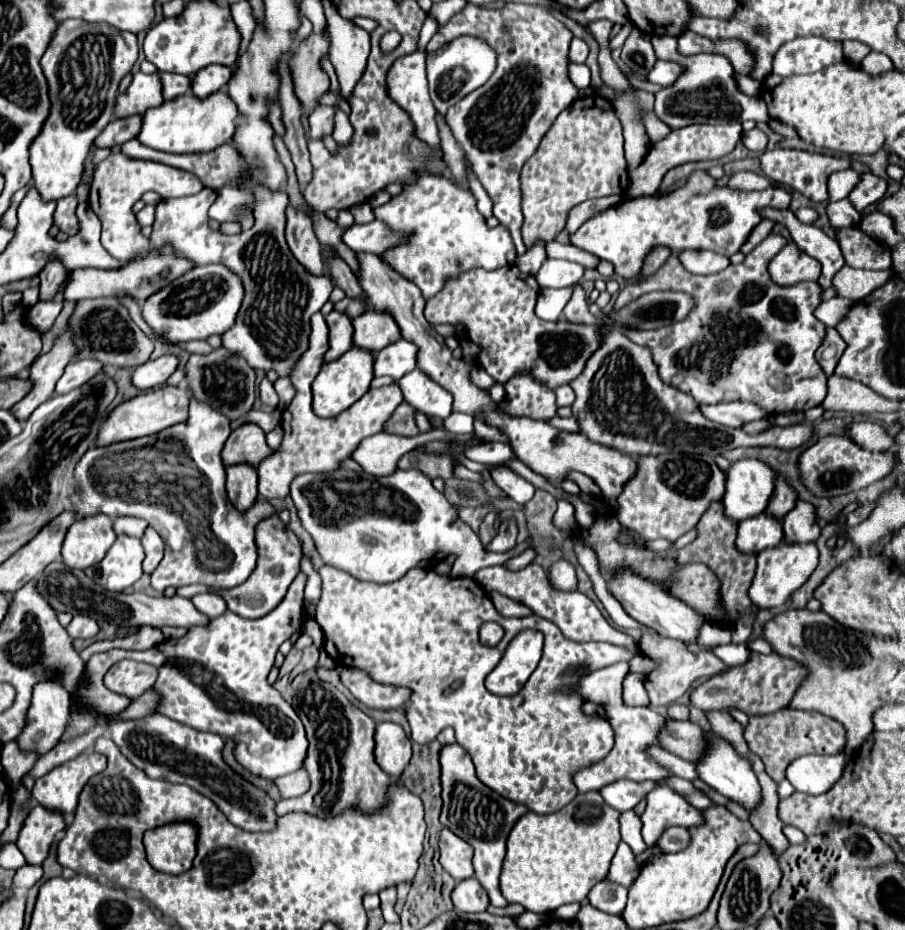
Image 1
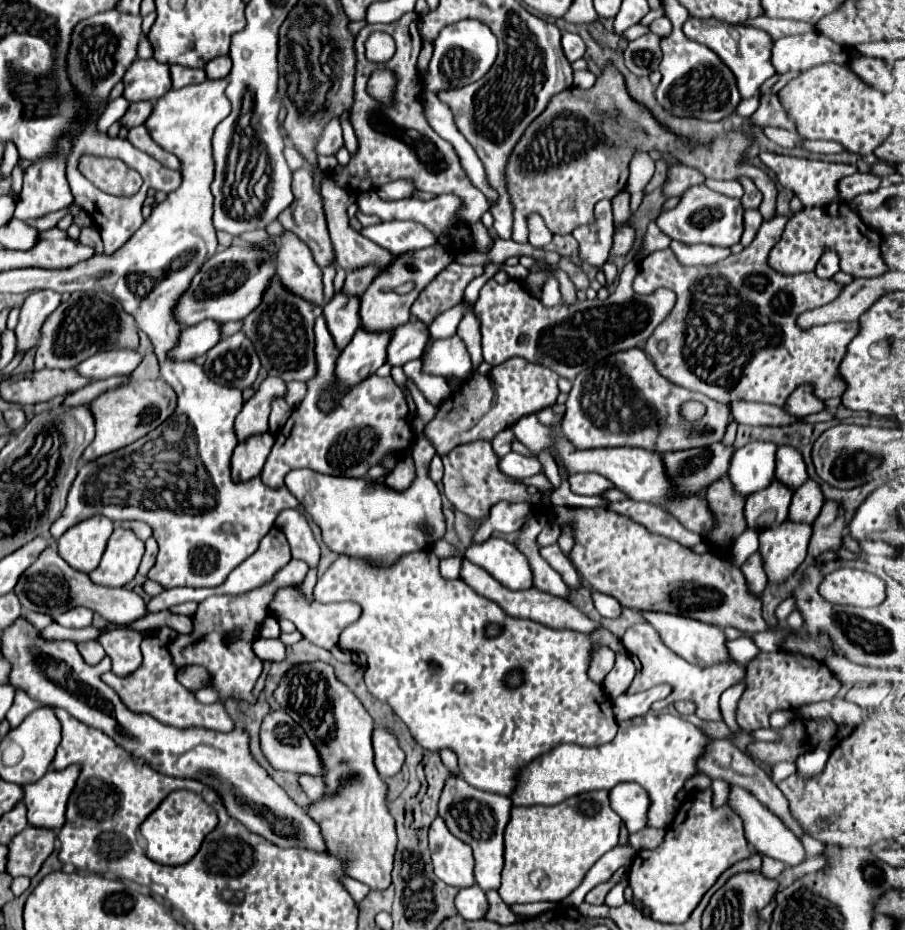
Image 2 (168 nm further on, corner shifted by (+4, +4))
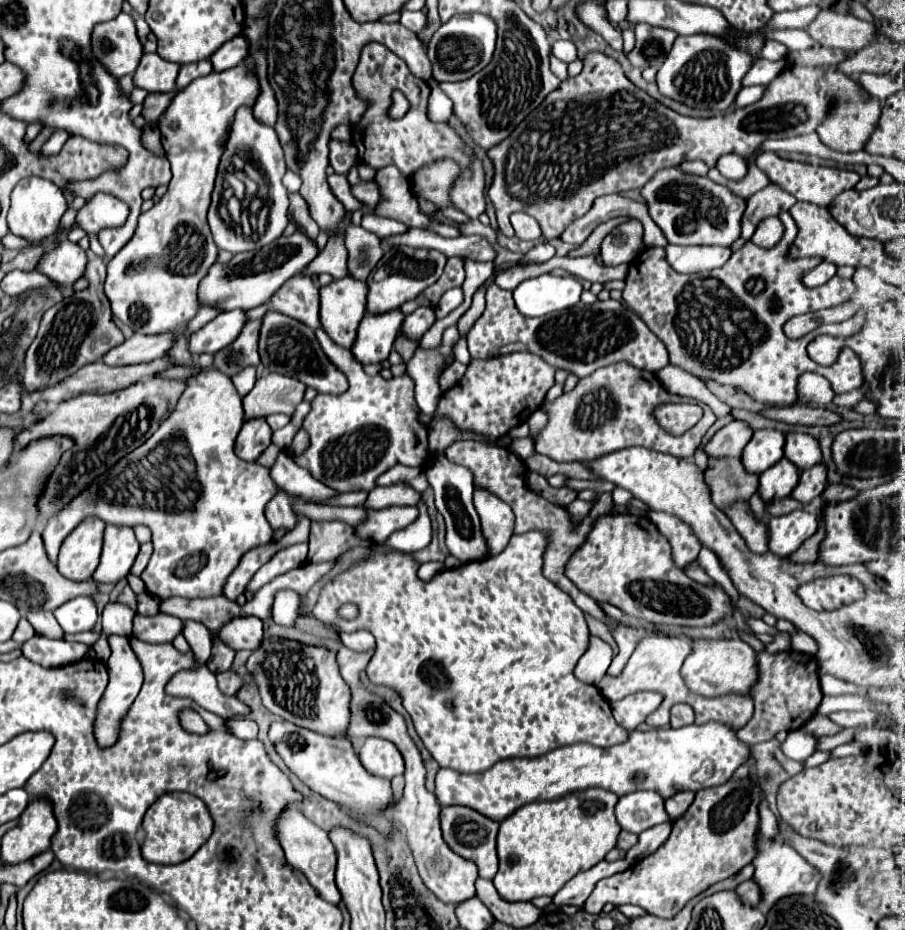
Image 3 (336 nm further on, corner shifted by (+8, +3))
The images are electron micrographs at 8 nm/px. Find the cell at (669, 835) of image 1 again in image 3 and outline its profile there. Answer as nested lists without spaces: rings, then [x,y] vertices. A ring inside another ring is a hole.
[[[621,831],[615,847],[621,849],[621,851],[627,851],[627,849],[633,847],[633,843],[637,843],[637,835],[633,835],[633,833],[629,833],[629,831]]]

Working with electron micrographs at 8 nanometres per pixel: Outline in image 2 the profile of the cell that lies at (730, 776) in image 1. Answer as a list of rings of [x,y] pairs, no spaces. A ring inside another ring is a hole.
[[[733,784],[727,804],[741,816],[743,826],[745,826],[745,838],[753,846],[755,852],[777,858],[777,860],[785,862],[787,866],[797,866],[805,860],[805,850],[803,850],[799,838],[783,824],[783,820],[779,816],[775,816],[765,804],[761,804],[753,794],[749,794],[749,790],[745,790],[743,786]]]

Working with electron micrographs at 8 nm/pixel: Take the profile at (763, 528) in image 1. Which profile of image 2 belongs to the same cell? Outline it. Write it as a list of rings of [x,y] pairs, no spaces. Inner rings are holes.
[[[773,480],[769,488],[751,494],[745,502],[745,520],[749,528],[755,528],[755,520],[767,520],[773,518],[775,522],[787,520],[787,508],[791,502],[791,490]]]

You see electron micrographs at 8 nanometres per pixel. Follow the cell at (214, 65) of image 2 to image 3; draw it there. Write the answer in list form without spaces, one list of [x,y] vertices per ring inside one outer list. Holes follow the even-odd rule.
[[[239,33],[233,39],[229,39],[227,43],[223,43],[223,47],[219,47],[211,55],[211,63],[213,63],[215,71],[225,71],[225,69],[239,65],[241,59],[245,59],[247,55],[249,55],[249,41],[245,39],[243,33]]]

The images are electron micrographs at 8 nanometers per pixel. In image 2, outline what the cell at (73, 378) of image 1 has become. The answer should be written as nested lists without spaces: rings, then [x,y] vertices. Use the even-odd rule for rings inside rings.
[[[109,350],[93,354],[91,358],[79,362],[73,370],[89,380],[105,380],[111,376],[131,374],[131,370],[135,370],[139,362],[141,354],[135,350]]]

